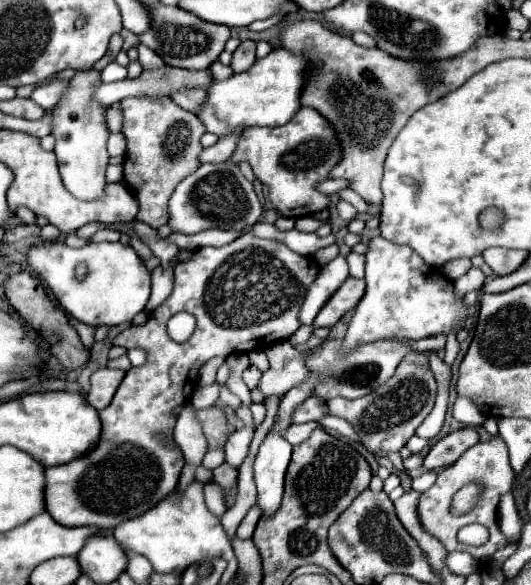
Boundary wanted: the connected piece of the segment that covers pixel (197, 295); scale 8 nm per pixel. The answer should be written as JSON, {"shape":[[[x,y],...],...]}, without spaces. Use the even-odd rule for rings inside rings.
{"shape":[[[242,235],[236,241],[222,247],[202,247],[188,261],[176,265],[174,275],[174,291],[172,295],[150,313],[144,325],[132,325],[116,335],[114,345],[130,345],[142,347],[148,351],[148,359],[142,367],[130,369],[122,379],[112,403],[98,411],[102,421],[100,441],[90,453],[78,457],[70,463],[46,467],[46,487],[44,487],[44,505],[52,519],[64,527],[98,527],[98,529],[114,529],[120,521],[128,517],[136,517],[156,505],[156,501],[164,499],[178,485],[180,471],[184,467],[184,457],[178,445],[172,441],[172,429],[176,417],[170,411],[178,405],[184,405],[190,393],[194,391],[194,379],[198,383],[198,369],[212,357],[228,357],[234,353],[248,353],[254,349],[266,349],[276,341],[288,339],[298,327],[298,311],[304,301],[302,293],[310,287],[310,283],[318,275],[318,265],[314,259],[304,259],[292,249],[288,249],[282,241],[276,239],[258,239],[252,235]],[[178,313],[194,313],[196,329],[186,343],[174,343],[164,337],[164,327],[168,319]],[[164,433],[170,439],[170,447],[160,445],[154,435]]]}

